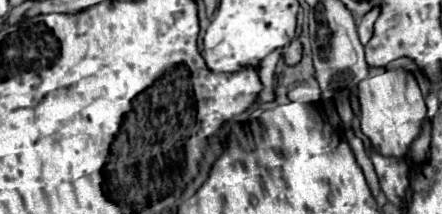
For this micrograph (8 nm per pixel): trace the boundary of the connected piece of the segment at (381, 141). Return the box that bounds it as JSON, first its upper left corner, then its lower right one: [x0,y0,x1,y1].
[358,70,426,158]

